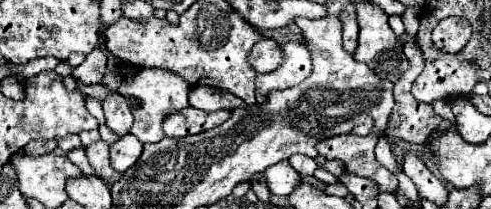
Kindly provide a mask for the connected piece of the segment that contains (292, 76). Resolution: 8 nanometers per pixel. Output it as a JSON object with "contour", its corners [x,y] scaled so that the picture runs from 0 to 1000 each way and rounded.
{"contour":[[[605,196],[572,206],[572,244],[576,244],[576,301],[560,330],[560,349],[523,359],[519,378],[523,435],[532,435],[536,455],[560,426],[585,426],[593,407],[605,407],[621,388],[637,340],[633,263],[617,206]]]}

